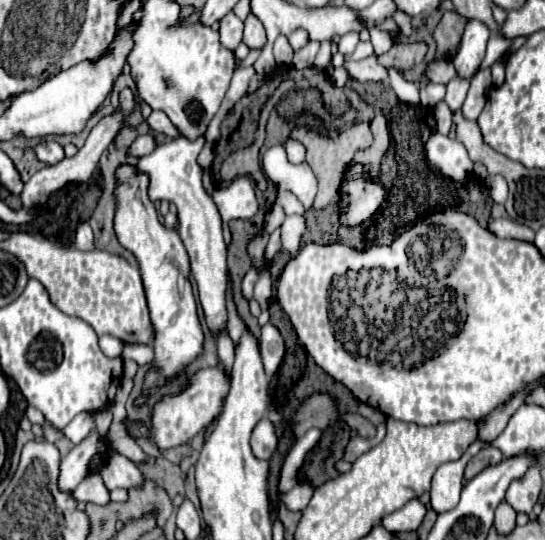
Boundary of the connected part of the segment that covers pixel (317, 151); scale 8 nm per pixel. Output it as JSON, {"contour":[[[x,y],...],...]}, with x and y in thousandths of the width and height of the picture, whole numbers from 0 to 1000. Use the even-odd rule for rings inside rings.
{"contour":[[[675,228],[646,231],[631,243],[624,243],[617,254],[594,254],[594,250],[580,246],[576,239],[565,239],[565,235],[543,235],[532,243],[528,257],[547,257],[561,272],[561,302],[569,306],[569,313],[576,317],[576,324],[583,331],[583,361],[576,369],[576,387],[594,387],[620,361],[624,328],[631,328],[631,313],[642,302],[646,287],[653,280],[675,276],[675,269],[683,269],[683,261],[686,261]]]}

